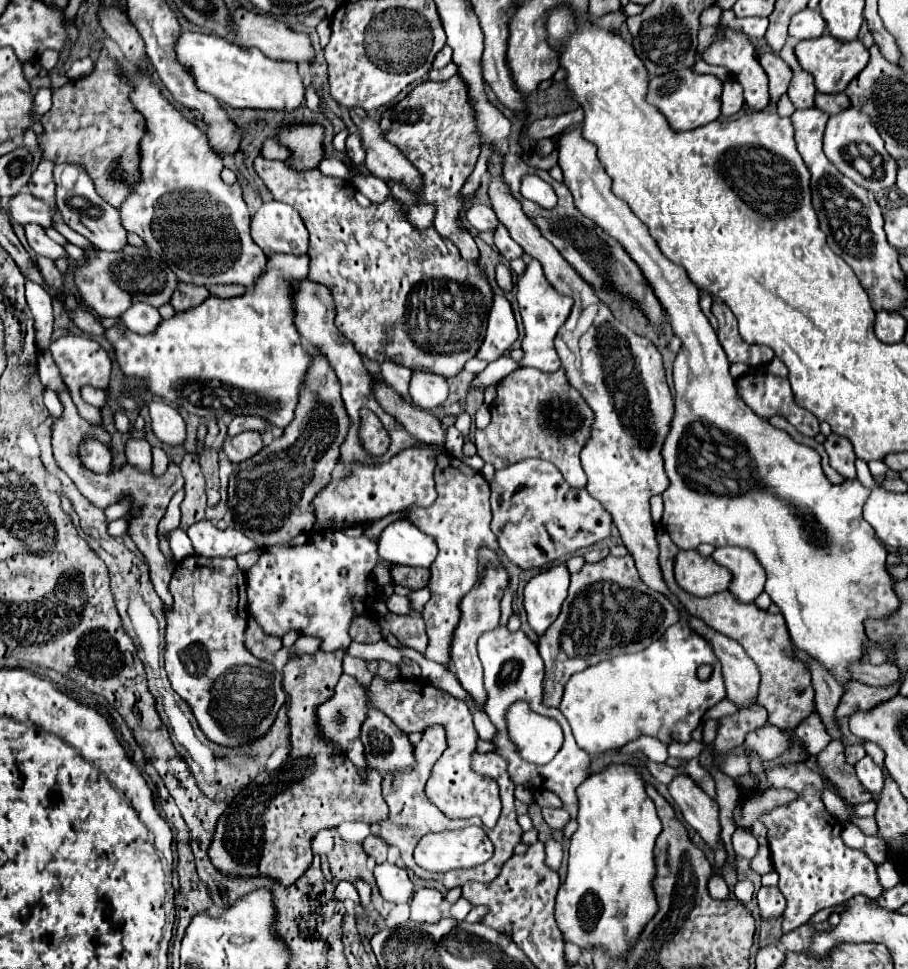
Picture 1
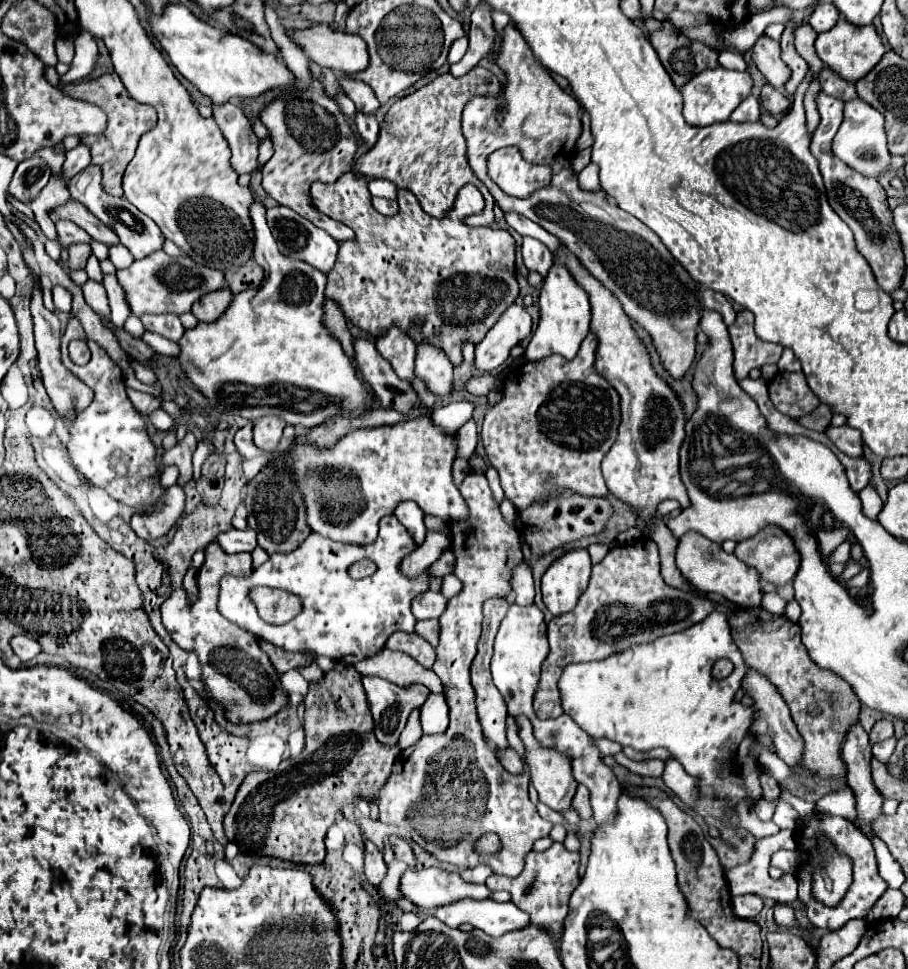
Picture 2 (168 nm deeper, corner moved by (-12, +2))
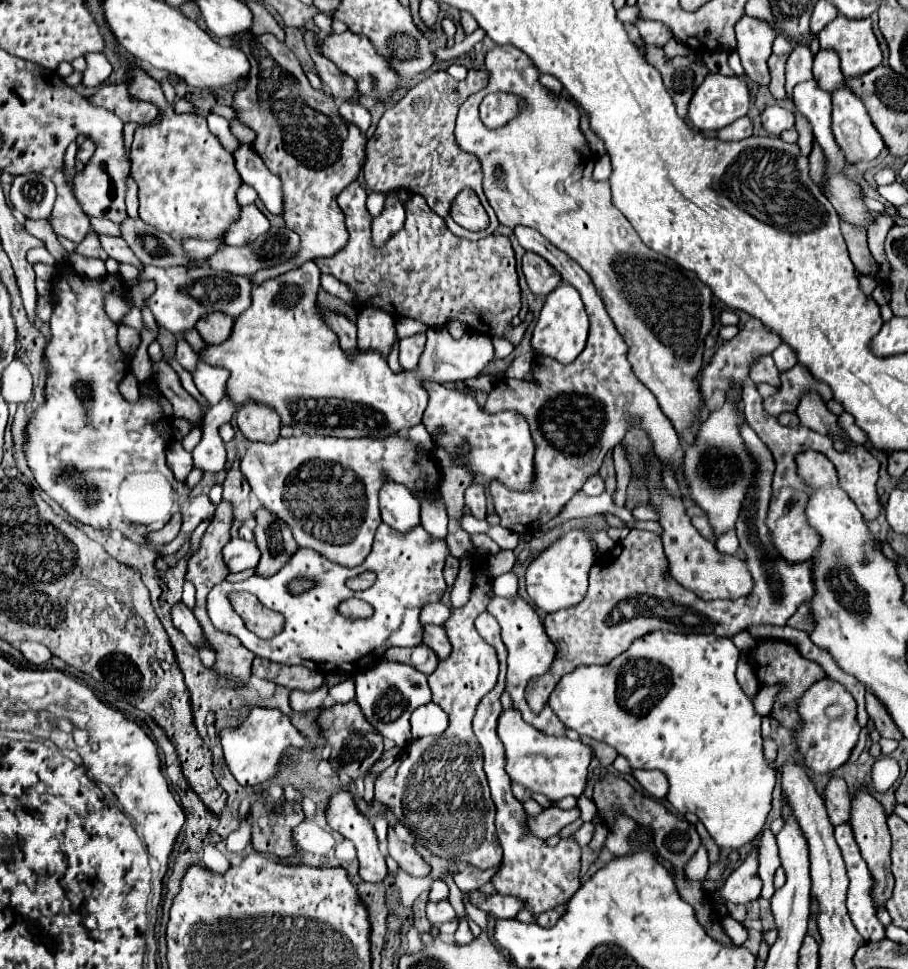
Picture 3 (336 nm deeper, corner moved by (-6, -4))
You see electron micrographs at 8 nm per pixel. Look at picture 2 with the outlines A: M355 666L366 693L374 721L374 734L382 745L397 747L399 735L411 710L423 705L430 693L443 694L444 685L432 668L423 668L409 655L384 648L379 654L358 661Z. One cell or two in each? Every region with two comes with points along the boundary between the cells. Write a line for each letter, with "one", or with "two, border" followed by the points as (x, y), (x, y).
A: two, border (360, 677), (362, 675), (380, 676), (402, 687), (419, 683), (430, 692)

